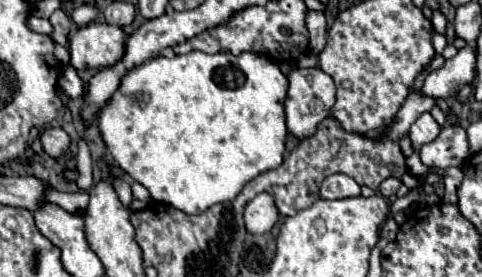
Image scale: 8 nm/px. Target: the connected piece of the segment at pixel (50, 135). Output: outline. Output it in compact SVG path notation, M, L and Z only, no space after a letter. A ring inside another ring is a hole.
M46 128L46 130L42 130L40 132L40 142L42 142L44 152L48 156L52 156L52 158L60 158L70 148L70 138L62 128Z

